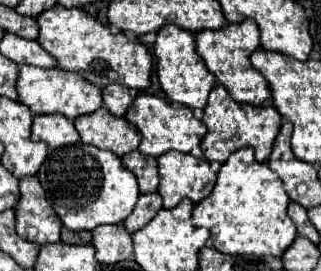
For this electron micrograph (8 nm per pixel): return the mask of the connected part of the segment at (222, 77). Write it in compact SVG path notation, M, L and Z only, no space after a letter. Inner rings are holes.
M250 20L242 24L228 24L220 30L202 30L196 34L196 52L202 56L208 70L218 78L218 82L230 92L230 96L238 102L262 106L272 98L272 92L266 78L258 70L254 70L250 62L250 54L258 48L258 26L254 26L254 22Z

